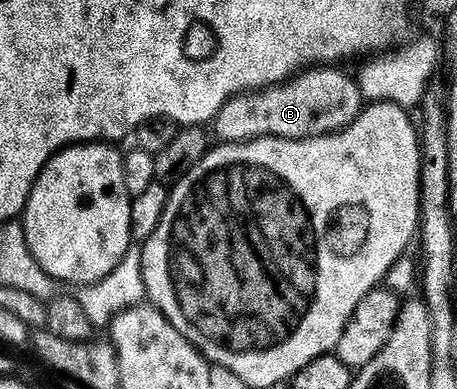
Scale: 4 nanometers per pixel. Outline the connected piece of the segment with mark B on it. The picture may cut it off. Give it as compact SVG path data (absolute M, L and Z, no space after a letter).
M321 66L299 76L285 80L275 88L265 88L258 92L245 92L242 96L234 96L226 101L222 110L218 110L214 121L214 136L225 144L249 144L251 140L309 140L315 136L325 136L338 132L341 128L352 124L356 117L364 111L366 101L359 83L352 80L336 66Z

